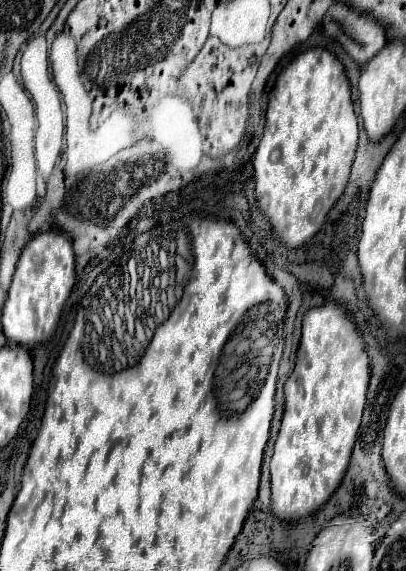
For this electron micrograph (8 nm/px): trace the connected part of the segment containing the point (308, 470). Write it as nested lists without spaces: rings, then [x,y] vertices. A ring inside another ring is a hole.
[[[342,305],[312,307],[302,321],[296,367],[284,383],[284,417],[270,461],[272,511],[276,517],[308,517],[334,493],[346,473],[358,435],[368,381],[370,359],[364,339]]]

